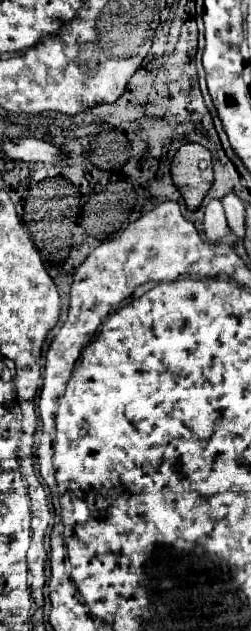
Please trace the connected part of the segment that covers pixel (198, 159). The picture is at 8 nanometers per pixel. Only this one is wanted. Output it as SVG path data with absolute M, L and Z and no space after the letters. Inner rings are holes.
M183 144L173 158L173 184L181 192L187 208L195 212L213 184L211 154L201 144Z

